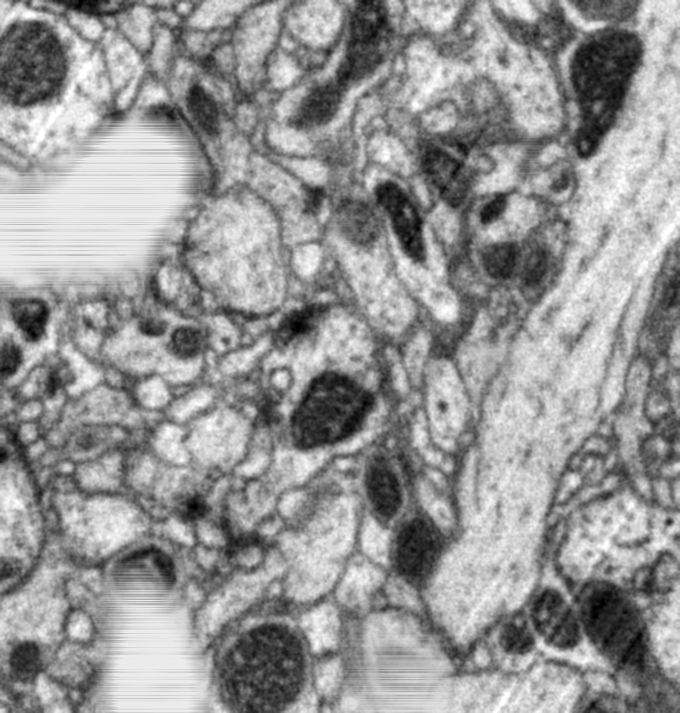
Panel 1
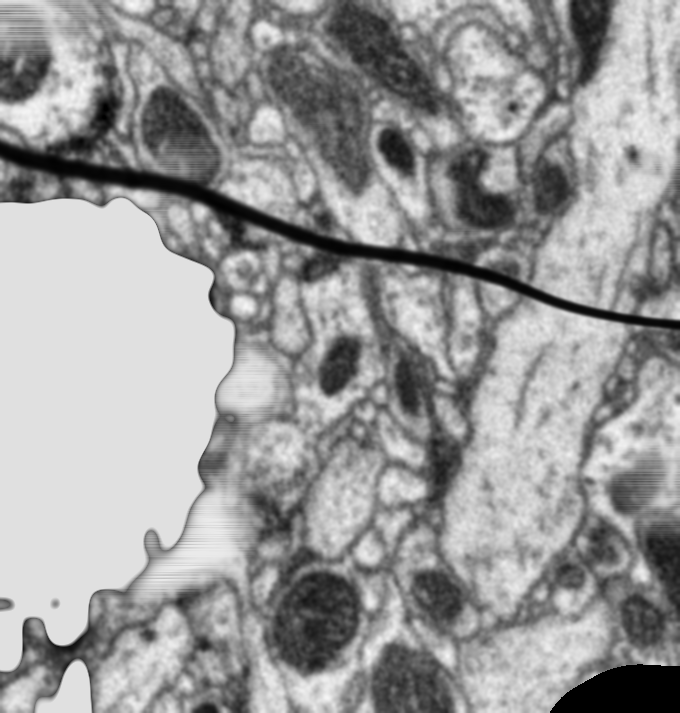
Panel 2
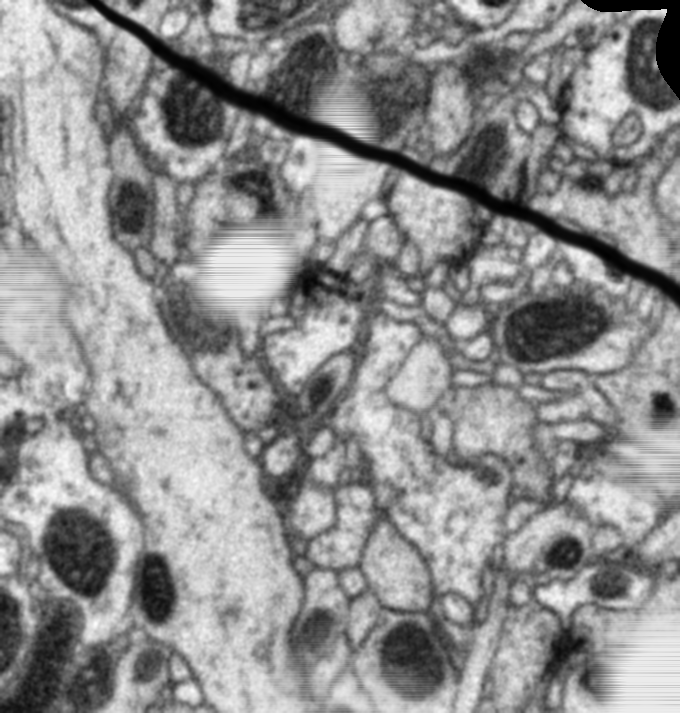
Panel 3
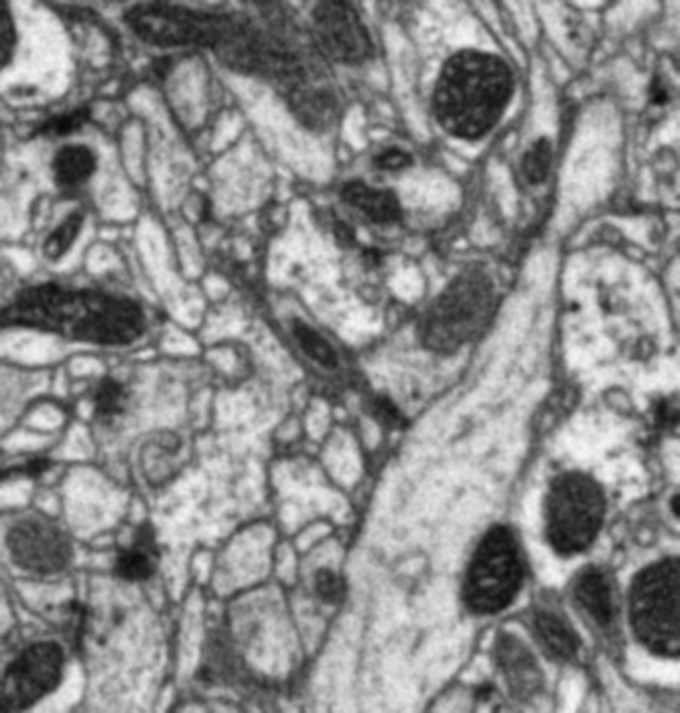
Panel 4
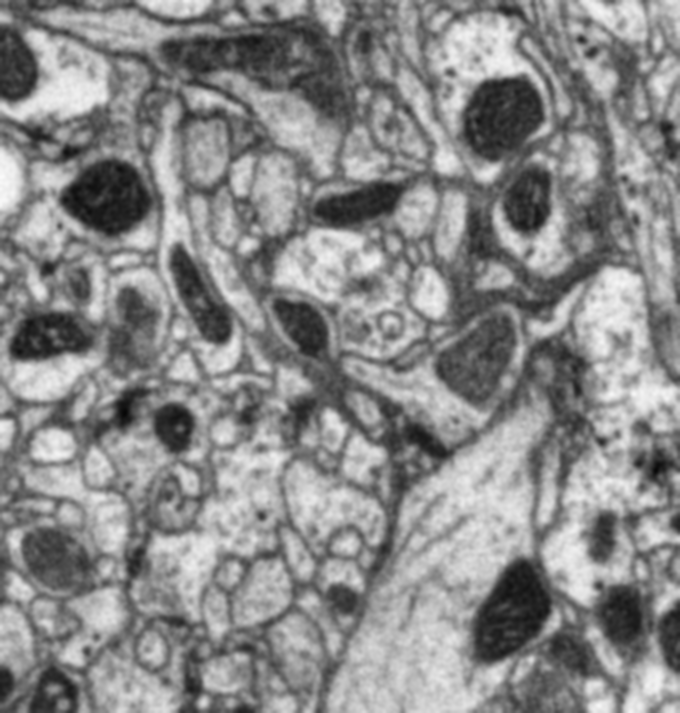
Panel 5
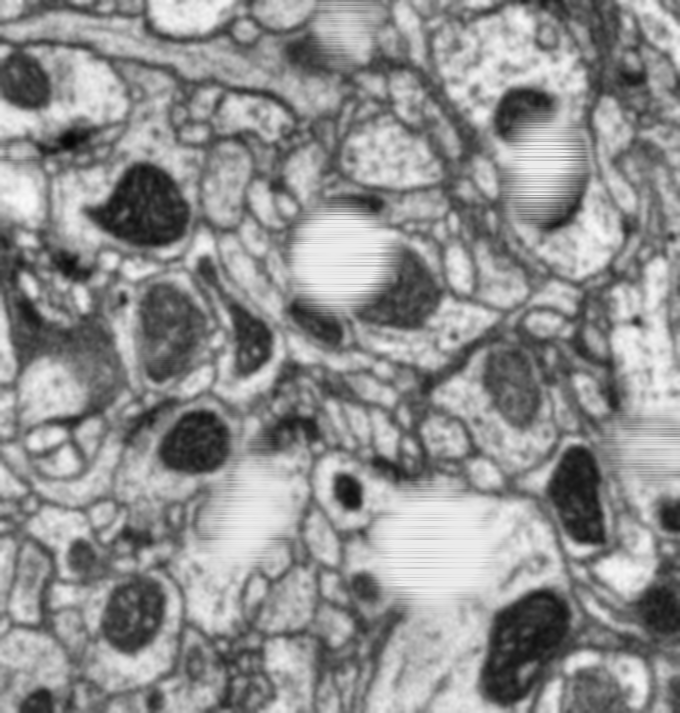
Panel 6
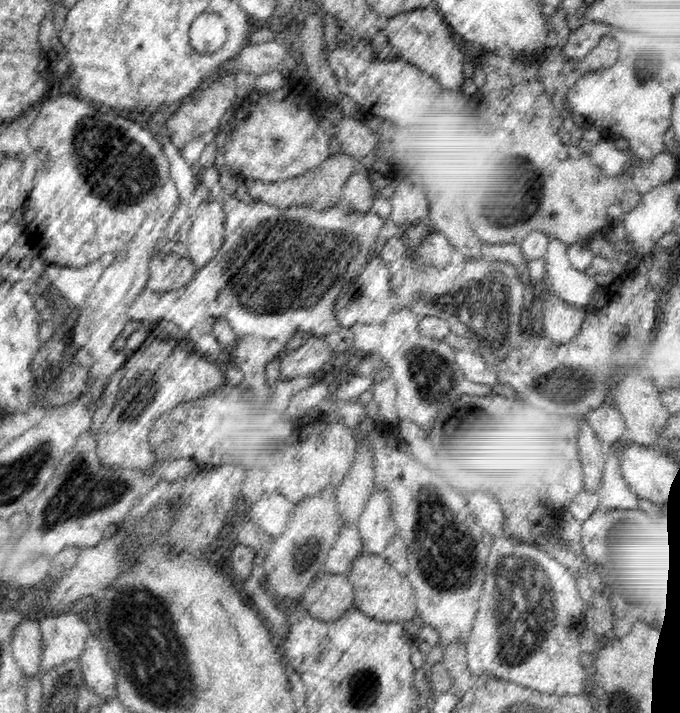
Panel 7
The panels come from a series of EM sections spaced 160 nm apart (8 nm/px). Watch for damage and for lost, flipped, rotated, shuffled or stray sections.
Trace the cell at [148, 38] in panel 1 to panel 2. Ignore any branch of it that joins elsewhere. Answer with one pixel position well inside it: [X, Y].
[182, 151]

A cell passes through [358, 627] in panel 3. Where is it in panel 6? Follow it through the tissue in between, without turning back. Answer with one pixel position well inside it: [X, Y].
[325, 548]

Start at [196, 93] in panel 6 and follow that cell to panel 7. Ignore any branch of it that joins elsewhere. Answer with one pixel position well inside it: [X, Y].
[422, 38]

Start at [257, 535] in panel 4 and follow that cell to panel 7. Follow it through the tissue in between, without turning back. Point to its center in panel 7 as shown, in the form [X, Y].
[380, 594]

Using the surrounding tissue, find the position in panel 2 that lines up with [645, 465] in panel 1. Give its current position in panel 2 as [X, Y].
[676, 377]

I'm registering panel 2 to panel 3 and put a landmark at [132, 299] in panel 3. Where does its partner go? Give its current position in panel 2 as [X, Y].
[564, 252]

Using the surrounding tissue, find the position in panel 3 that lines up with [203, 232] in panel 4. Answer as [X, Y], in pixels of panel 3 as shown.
[459, 243]

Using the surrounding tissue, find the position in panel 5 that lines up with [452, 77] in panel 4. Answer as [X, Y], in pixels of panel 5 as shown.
[479, 106]

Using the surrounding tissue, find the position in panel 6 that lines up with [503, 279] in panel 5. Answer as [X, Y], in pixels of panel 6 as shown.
[532, 281]

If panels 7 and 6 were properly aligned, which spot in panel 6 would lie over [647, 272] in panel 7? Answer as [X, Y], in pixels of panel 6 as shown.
[15, 282]

